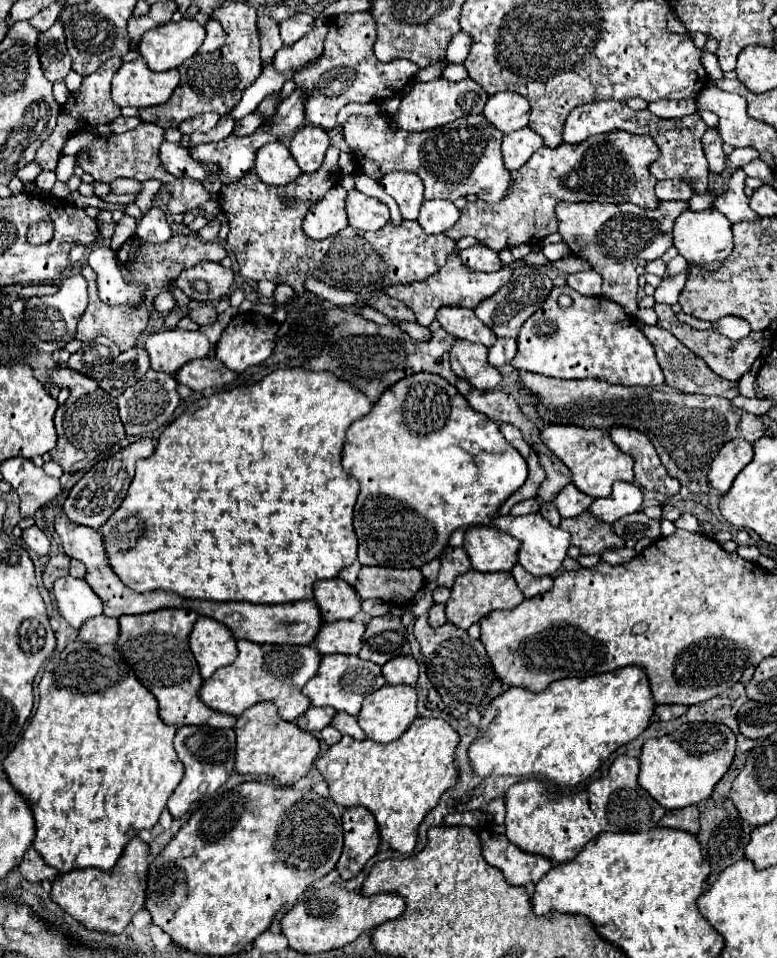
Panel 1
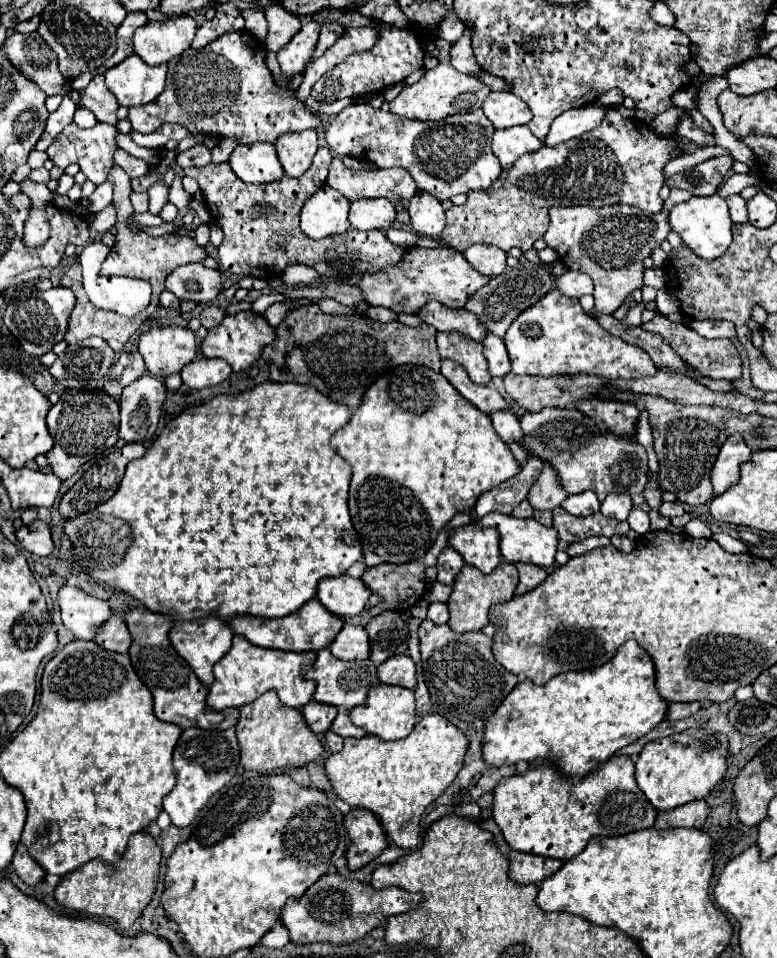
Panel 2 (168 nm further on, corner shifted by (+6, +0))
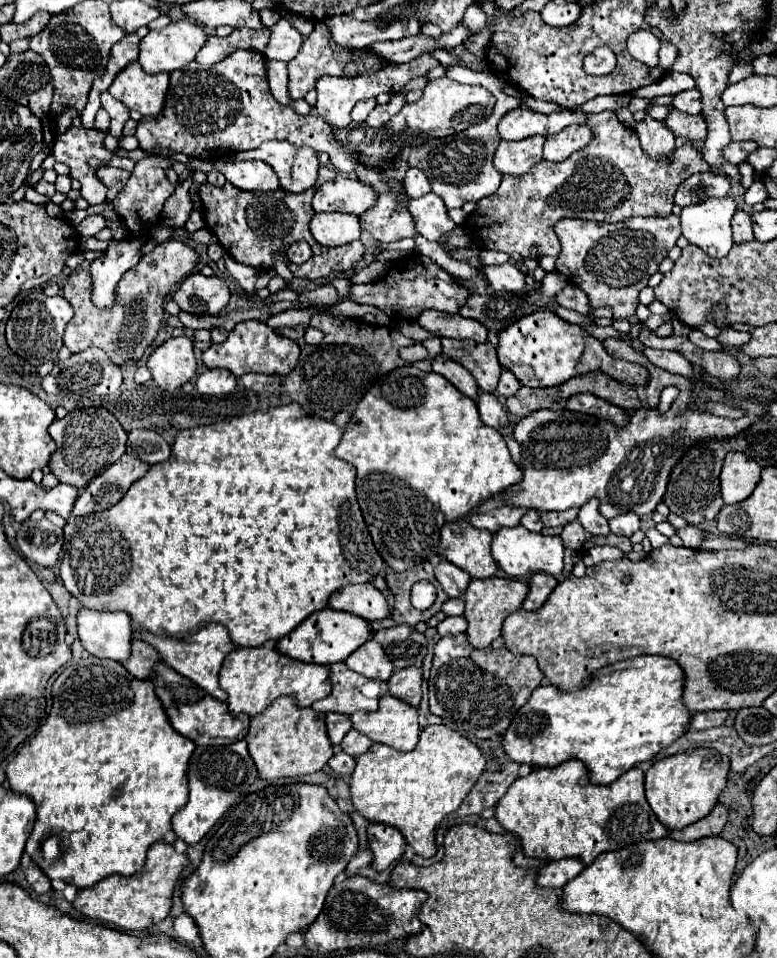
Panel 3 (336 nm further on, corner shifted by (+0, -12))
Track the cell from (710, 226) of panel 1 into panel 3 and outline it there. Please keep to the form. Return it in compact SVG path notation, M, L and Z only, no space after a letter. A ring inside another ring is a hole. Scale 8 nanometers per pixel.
M730 197L724 199L708 199L698 205L690 205L682 209L682 235L698 245L708 257L722 259L730 253L732 229L730 219L736 211L736 203Z

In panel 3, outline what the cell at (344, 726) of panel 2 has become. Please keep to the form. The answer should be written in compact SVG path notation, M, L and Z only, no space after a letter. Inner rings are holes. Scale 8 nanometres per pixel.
M350 729L350 731L346 733L346 737L342 739L342 743L340 743L342 751L346 751L346 753L352 755L352 757L356 757L356 755L360 755L360 753L366 753L366 751L370 749L370 745L372 745L372 741L370 741L366 735L358 733L356 729Z

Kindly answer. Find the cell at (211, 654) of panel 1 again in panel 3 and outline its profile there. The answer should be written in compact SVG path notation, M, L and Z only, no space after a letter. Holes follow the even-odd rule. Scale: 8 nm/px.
M210 623L206 627L202 627L198 633L190 635L188 639L176 639L176 637L158 637L158 635L152 635L150 631L146 633L140 633L140 629L134 629L132 631L134 637L146 641L148 645L152 645L162 661L166 661L174 671L182 673L184 677L192 679L196 685L200 685L208 695L212 695L214 699L218 701L226 701L226 693L220 689L218 685L218 673L220 673L220 667L222 667L222 661L226 659L226 655L236 647L232 643L232 639L228 637L228 631L224 629L224 625L218 625L218 623Z

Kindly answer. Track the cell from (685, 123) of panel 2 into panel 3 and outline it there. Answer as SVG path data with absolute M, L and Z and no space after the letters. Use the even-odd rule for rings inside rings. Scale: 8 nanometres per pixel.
M730 141L724 149L722 149L722 155L726 161L734 163L734 165L740 165L748 153L752 153L758 145L754 141L748 141L748 143L736 143L736 141Z

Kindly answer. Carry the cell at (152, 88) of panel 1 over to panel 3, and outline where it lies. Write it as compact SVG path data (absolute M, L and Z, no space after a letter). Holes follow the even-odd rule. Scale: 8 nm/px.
M130 63L114 83L110 85L110 95L118 101L122 101L128 109L138 111L142 117L146 115L158 115L162 111L162 105L166 101L168 91L168 73L148 75L140 67L140 63Z

